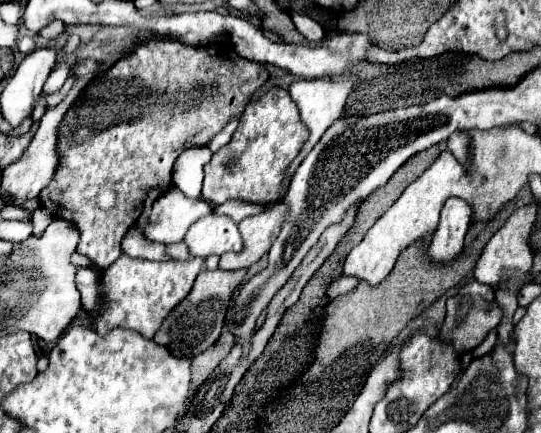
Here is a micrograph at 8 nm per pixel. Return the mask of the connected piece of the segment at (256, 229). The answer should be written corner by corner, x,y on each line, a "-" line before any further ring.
279,201
267,207
263,213
243,219
239,223
239,231
243,237
243,251
221,255
219,267
235,271
235,269
247,269
249,265
259,261
269,251
275,237
279,235
285,215
287,207

